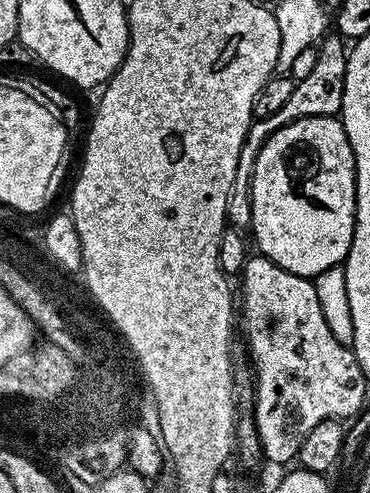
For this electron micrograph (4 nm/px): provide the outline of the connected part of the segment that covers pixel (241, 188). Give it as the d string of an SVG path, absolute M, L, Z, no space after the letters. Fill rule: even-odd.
M328 34L317 45L314 67L306 74L305 78L297 80L293 94L289 101L278 110L277 114L270 115L266 119L255 119L248 128L247 136L243 140L242 150L239 152L238 170L235 171L234 186L230 188L227 198L226 222L229 227L239 233L245 233L252 224L251 187L253 166L261 146L267 140L270 133L276 132L293 120L301 120L303 117L336 116L341 110L342 94L345 92L345 72L348 65L347 47L345 41L336 34Z

